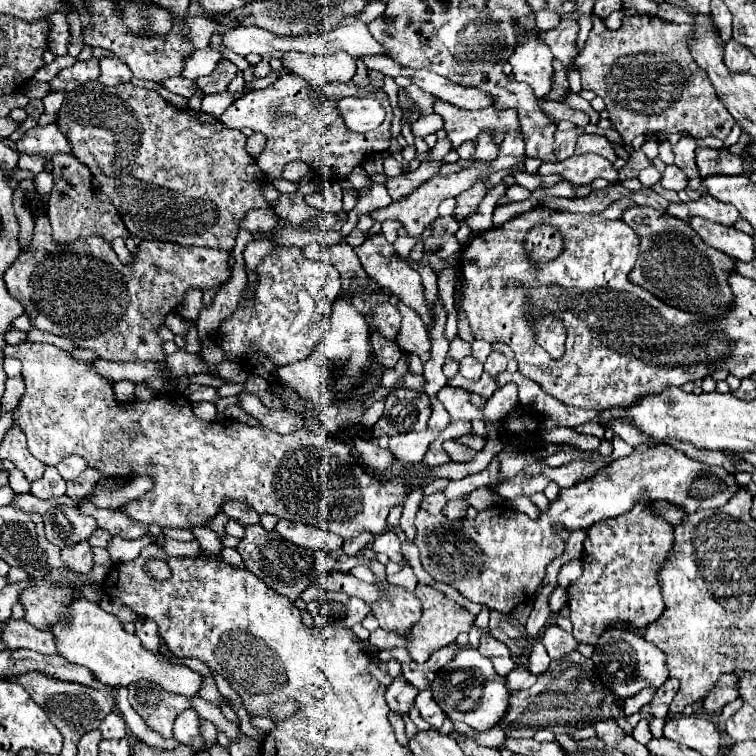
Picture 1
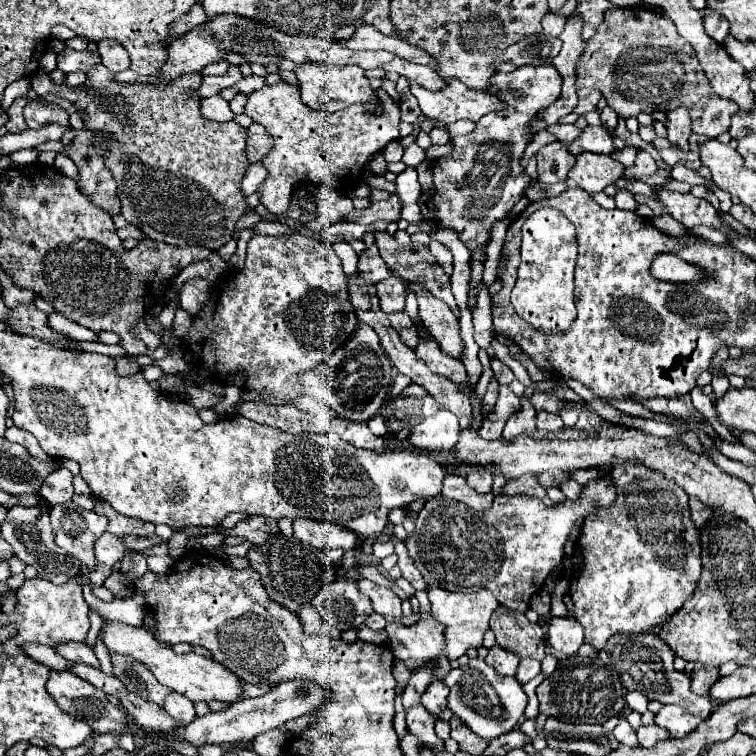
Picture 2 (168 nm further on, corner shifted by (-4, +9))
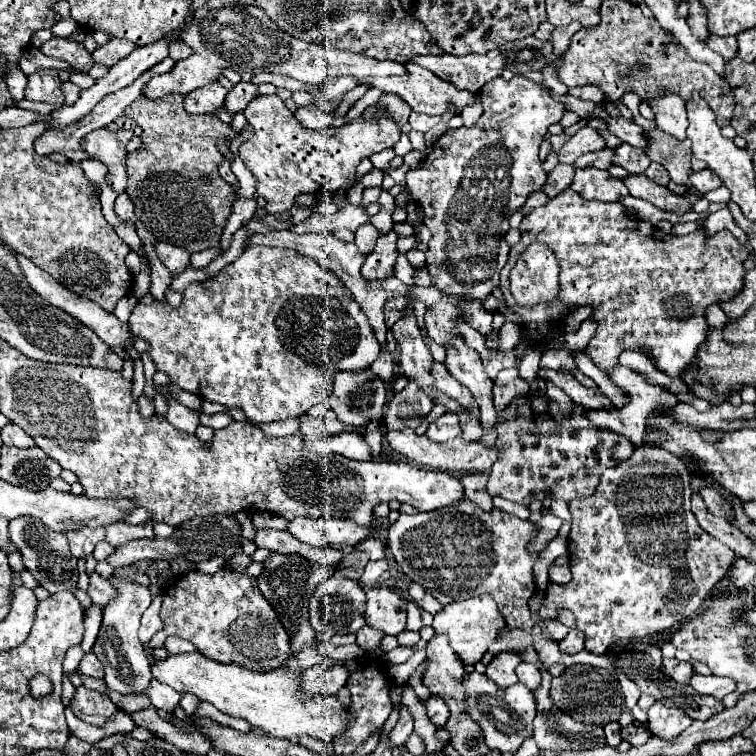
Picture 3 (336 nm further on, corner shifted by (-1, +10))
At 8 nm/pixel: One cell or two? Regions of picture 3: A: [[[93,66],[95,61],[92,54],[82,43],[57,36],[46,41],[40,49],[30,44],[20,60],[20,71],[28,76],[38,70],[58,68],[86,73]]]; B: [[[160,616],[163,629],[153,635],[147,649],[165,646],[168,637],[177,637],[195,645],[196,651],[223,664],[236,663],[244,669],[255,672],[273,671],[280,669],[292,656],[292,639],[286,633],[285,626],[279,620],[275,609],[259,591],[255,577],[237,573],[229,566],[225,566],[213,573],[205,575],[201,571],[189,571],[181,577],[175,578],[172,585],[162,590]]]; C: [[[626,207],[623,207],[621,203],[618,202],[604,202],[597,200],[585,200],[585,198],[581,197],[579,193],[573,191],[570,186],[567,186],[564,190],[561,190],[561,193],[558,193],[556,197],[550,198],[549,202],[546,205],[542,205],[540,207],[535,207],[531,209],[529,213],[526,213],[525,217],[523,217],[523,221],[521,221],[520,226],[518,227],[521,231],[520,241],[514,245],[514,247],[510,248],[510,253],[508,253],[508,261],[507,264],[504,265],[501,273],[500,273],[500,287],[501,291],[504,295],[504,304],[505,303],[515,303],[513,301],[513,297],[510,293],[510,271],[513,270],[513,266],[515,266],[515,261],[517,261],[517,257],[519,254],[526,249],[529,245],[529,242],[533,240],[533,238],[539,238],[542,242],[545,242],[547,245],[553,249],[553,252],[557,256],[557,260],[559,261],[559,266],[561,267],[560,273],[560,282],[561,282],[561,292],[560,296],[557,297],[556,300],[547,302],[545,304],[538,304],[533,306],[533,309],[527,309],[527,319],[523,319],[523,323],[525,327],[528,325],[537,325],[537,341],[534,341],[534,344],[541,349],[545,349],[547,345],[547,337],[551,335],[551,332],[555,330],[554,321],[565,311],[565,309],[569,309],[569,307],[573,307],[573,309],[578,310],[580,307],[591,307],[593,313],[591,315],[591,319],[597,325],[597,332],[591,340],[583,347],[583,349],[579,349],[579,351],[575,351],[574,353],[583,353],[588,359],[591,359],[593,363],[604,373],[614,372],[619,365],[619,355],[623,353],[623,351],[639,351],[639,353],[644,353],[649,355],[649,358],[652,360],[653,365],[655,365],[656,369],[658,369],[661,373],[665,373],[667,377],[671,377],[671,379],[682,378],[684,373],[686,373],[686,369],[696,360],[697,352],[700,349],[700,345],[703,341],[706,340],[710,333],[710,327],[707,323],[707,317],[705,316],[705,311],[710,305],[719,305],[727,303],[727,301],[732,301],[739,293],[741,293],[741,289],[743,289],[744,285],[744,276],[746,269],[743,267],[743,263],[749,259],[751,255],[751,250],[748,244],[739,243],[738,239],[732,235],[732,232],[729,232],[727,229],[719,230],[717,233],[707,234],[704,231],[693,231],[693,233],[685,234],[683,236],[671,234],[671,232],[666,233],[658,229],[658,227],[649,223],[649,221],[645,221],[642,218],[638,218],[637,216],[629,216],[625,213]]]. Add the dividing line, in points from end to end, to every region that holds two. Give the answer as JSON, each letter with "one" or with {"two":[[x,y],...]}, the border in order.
{"A":{"two":[[40,49],[47,56],[62,60],[70,69]]},"B":"one","C":"one"}

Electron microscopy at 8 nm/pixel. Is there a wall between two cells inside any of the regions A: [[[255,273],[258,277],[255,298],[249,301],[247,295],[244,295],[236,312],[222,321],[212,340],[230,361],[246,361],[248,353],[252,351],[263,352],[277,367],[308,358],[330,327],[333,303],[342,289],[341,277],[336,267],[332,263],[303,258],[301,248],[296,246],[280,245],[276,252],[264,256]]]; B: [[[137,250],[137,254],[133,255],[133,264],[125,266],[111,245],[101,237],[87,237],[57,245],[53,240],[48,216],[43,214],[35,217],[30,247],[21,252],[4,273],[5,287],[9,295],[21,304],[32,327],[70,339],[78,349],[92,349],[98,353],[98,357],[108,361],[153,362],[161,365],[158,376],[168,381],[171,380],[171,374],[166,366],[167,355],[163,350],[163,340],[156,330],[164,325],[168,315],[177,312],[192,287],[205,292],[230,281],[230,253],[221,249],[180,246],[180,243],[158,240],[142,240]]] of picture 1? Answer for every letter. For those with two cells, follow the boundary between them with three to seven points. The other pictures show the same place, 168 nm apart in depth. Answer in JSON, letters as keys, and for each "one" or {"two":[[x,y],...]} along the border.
{"A":"one","B":"one"}

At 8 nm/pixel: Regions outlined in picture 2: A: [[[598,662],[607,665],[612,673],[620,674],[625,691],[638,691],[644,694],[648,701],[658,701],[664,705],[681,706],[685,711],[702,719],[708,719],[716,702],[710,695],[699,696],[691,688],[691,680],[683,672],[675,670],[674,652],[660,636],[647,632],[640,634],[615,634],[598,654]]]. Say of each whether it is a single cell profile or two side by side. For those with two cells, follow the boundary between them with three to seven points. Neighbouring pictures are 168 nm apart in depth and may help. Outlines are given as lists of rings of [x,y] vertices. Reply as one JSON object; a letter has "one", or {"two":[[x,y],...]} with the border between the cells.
{"A":"one"}

